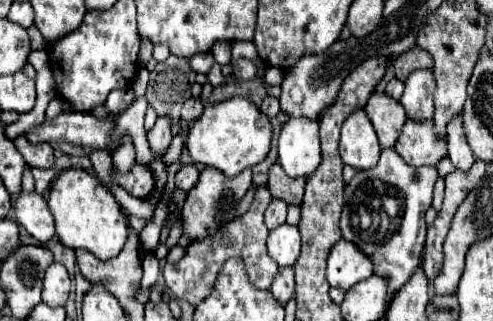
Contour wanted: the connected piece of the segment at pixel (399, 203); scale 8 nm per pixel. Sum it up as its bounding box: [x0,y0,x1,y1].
[339,151,435,299]

